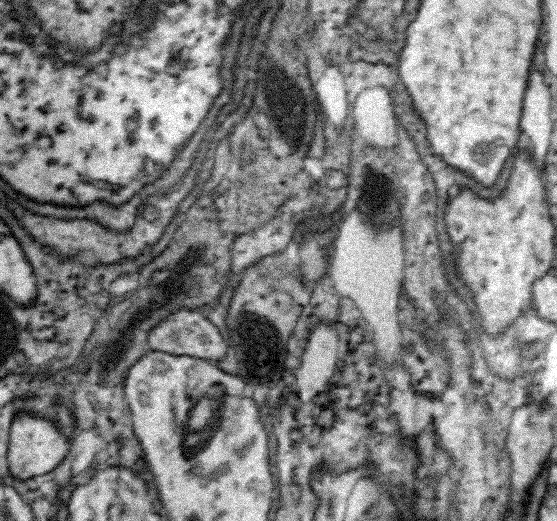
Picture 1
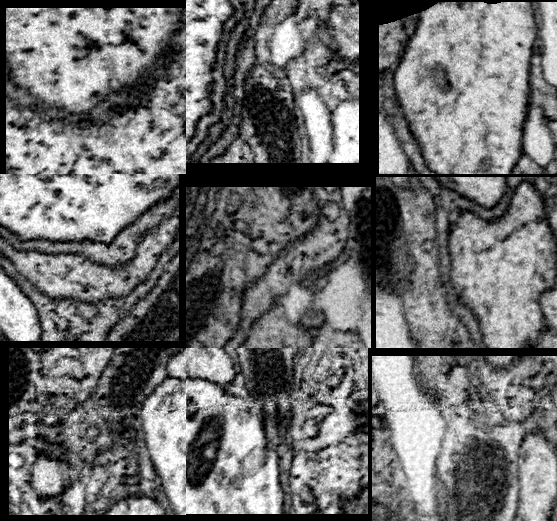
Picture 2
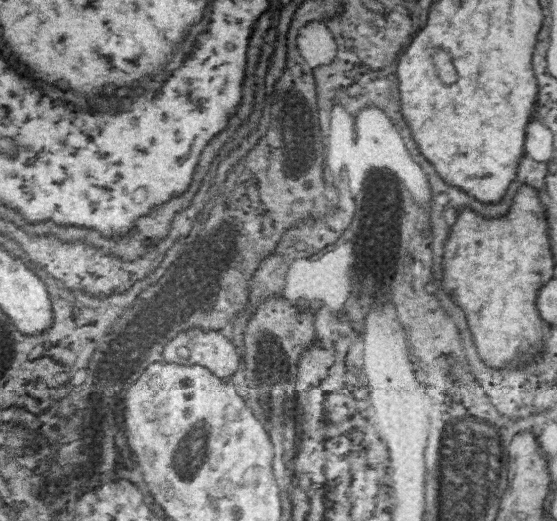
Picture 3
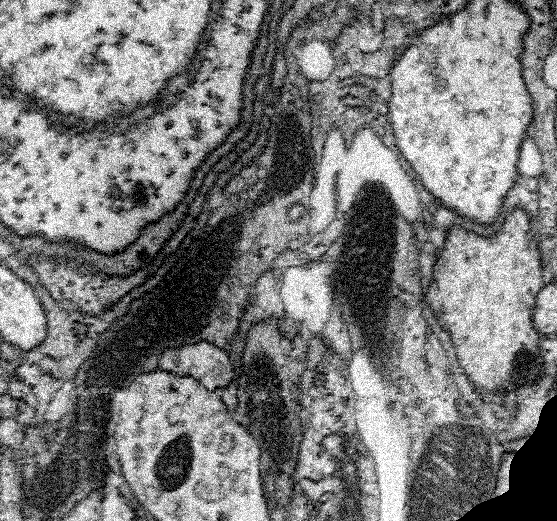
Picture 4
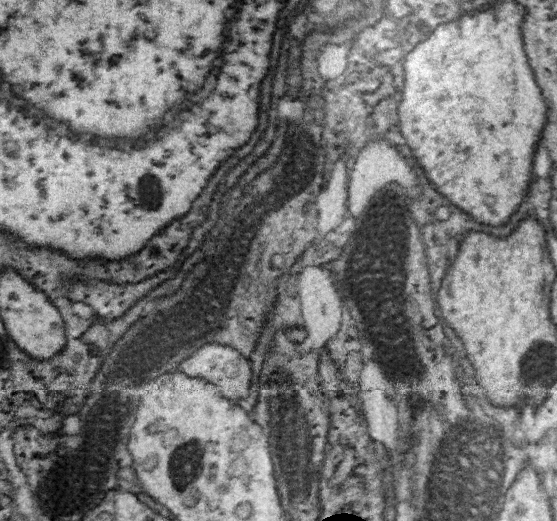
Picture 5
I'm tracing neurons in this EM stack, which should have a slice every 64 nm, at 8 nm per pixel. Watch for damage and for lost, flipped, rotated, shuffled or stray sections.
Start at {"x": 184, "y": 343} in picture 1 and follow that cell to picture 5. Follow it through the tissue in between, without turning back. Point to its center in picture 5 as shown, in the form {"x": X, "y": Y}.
{"x": 223, "y": 366}

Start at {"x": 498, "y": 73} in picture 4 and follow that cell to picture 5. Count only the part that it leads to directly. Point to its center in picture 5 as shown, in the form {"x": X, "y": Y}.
{"x": 470, "y": 107}

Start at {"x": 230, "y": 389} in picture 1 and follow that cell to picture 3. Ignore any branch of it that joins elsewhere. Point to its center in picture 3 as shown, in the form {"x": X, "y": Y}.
{"x": 208, "y": 462}

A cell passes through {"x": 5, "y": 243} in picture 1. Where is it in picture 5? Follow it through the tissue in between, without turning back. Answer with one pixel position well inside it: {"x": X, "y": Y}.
{"x": 34, "y": 324}

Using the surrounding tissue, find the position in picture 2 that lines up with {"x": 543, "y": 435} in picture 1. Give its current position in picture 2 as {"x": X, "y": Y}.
{"x": 552, "y": 449}

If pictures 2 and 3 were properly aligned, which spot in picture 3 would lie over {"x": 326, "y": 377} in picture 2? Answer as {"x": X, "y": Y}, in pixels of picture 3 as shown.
{"x": 324, "y": 367}

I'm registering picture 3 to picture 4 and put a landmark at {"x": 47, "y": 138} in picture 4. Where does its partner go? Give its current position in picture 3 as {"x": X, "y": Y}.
{"x": 57, "y": 136}

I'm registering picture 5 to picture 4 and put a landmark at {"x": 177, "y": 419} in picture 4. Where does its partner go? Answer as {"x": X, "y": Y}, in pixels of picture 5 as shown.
{"x": 190, "y": 415}

